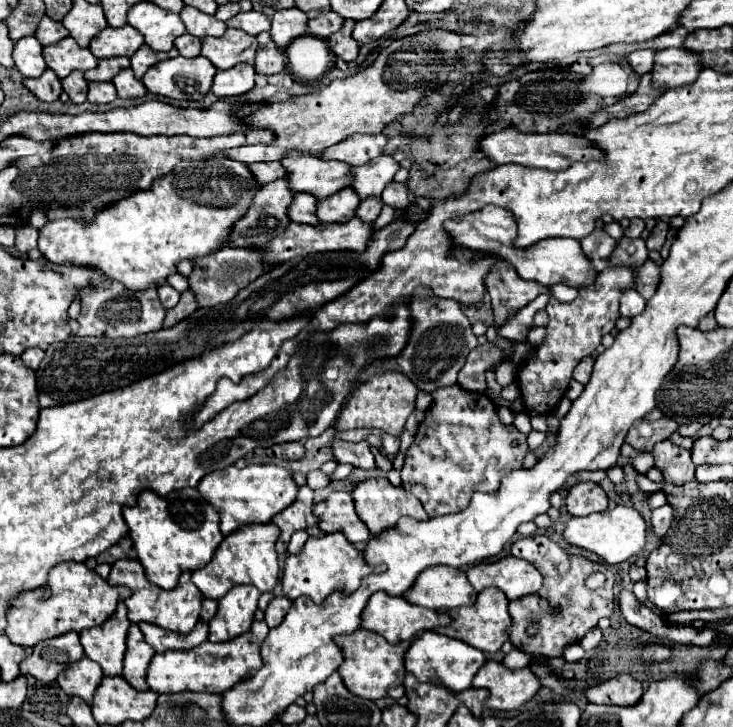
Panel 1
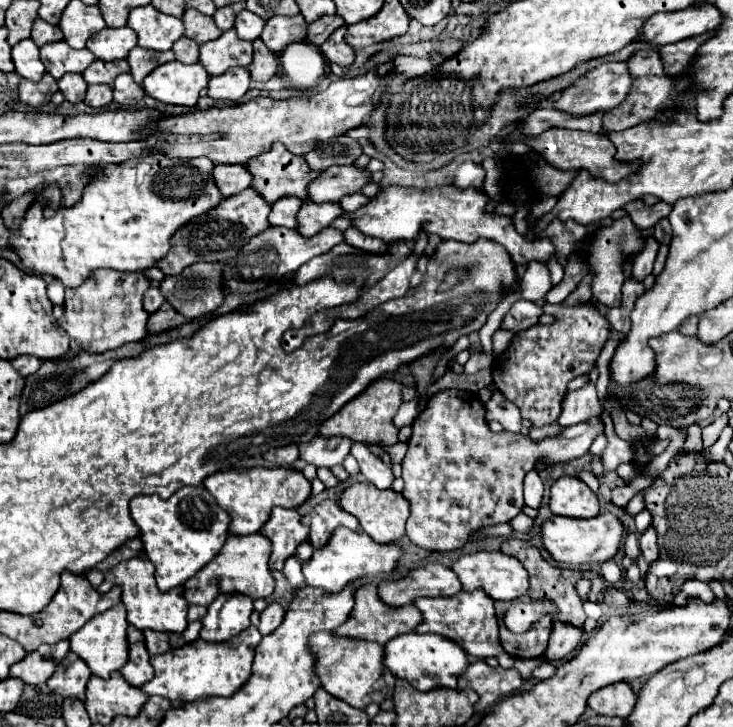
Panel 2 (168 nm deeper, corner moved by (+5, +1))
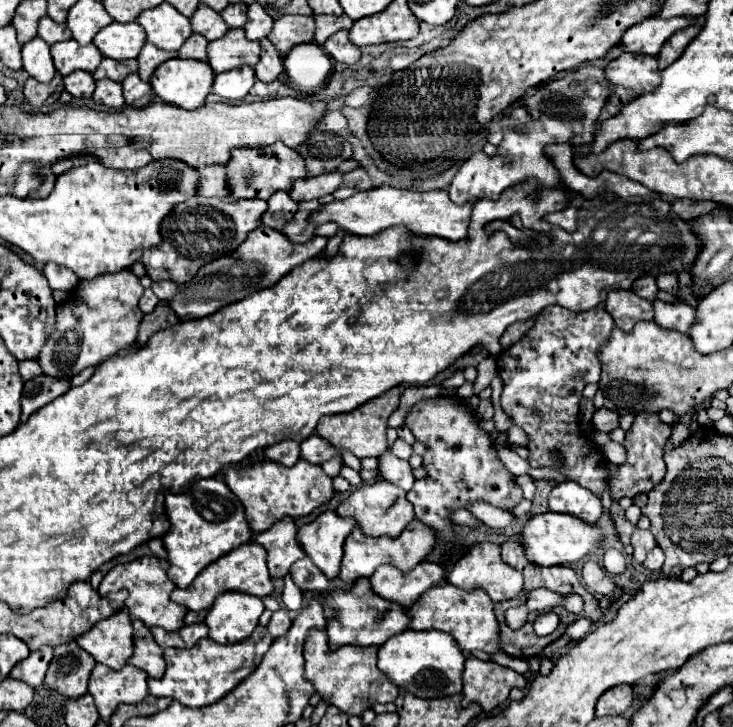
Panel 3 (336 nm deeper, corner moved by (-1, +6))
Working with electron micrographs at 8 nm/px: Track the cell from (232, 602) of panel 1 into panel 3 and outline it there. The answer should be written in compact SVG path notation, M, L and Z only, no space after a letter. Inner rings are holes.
M224 592L214 600L204 618L210 628L208 636L220 644L244 640L258 626L262 612L264 604L260 598L242 592Z

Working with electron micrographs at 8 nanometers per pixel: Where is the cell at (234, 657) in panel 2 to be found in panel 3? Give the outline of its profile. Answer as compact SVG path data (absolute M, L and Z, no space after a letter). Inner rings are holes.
M258 624L256 632L252 632L248 640L240 640L236 644L216 644L214 640L204 638L188 650L168 648L164 650L166 672L160 680L148 678L148 692L152 696L174 698L180 704L186 704L190 708L202 708L214 704L230 690L234 690L248 674L254 672L254 668L260 664L262 656L270 648L270 644L272 644L270 632L266 630L266 626Z

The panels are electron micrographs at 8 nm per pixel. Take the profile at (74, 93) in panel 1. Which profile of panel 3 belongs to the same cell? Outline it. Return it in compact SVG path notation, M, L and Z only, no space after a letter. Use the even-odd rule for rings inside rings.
M76 70L68 76L64 76L66 92L70 92L74 98L90 98L94 92L94 78L86 70Z

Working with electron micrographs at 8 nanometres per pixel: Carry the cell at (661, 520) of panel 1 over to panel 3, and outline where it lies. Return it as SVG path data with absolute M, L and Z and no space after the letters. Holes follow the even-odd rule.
M656 546L654 550L650 550L650 552L648 552L648 558L646 558L644 566L646 566L646 568L650 568L650 570L660 570L660 568L662 568L662 564L664 564L664 552L662 552L662 548L660 548L660 546Z

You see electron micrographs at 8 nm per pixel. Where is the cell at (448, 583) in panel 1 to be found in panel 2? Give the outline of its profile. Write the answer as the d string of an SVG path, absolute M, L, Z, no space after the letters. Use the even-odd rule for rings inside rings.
M426 563L406 577L378 583L378 597L386 605L408 605L416 597L450 597L462 591L456 573L440 563Z

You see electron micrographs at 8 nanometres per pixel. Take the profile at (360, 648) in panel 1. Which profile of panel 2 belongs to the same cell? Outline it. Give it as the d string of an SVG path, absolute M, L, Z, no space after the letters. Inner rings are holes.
M320 631L308 637L310 653L316 659L316 673L320 685L336 699L346 701L356 709L366 709L370 703L392 699L396 677L382 665L382 645L372 641L354 641L334 637L332 631Z

